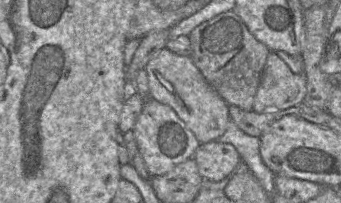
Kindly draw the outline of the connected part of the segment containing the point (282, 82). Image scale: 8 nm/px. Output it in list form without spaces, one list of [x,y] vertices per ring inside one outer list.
[[[270,52],[253,103],[253,111],[285,110],[301,104],[307,93],[306,77],[294,74],[275,53]]]

